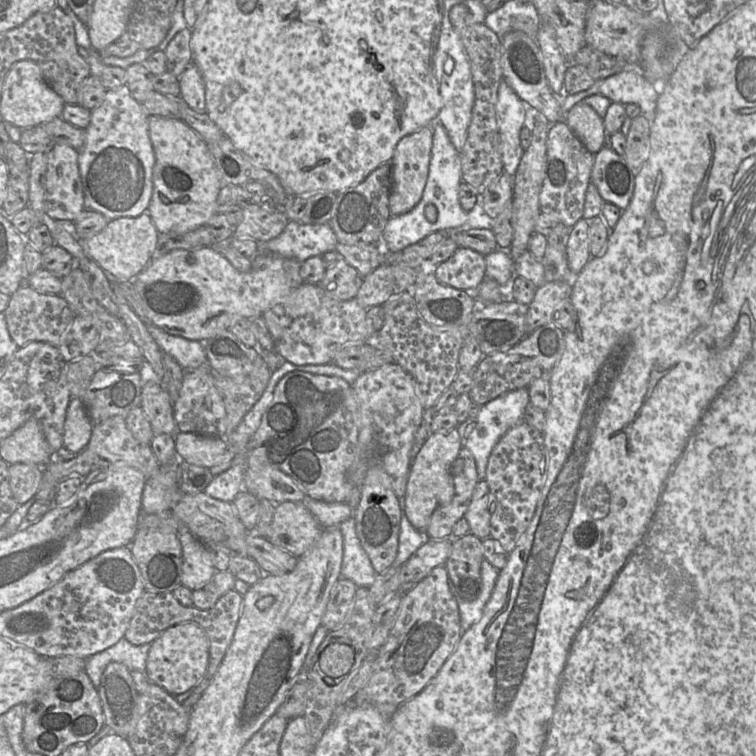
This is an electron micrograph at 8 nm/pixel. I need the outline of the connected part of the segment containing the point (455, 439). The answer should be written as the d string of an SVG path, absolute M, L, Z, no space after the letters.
M457 427L447 432L433 432L412 461L404 495L405 513L409 522L421 533L425 533L433 512L438 507L448 504L454 496L451 466L461 448Z

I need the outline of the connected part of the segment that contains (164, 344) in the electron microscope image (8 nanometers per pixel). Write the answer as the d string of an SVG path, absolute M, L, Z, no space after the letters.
M152 324L146 326L160 350L172 356L184 370L193 370L207 364L202 342L170 335Z

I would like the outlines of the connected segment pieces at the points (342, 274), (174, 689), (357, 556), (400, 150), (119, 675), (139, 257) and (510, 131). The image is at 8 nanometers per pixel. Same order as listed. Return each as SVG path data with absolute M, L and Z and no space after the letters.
M342 256L336 264L327 268L318 284L329 296L339 301L346 301L357 296L363 277L356 268L348 264Z
M184 622L167 628L151 643L146 674L151 683L172 695L193 689L205 676L209 664L209 639L196 622Z
M354 517L338 527L343 535L341 577L353 581L358 587L370 587L377 573L357 536Z
M426 126L404 136L396 145L390 162L392 167L392 186L389 198L391 216L409 212L421 200L428 179L432 140L433 129L431 126Z
M120 662L109 663L98 687L104 723L115 734L127 739L135 727L137 692L130 670Z
M147 212L137 217L110 220L101 232L87 240L77 237L73 221L61 220L61 222L64 229L79 241L85 254L94 260L106 274L111 274L118 281L133 281L158 254L159 232Z
M501 80L496 103L496 118L501 142L505 173L515 175L524 149L520 143L520 130L530 123L531 110L513 89Z

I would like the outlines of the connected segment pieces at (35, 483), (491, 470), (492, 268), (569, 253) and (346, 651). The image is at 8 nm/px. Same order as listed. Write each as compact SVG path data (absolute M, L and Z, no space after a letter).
M33 464L9 465L9 485L18 505L23 505L37 493L43 468Z
M525 421L509 429L488 460L486 481L491 493L490 537L510 553L527 530L537 507L546 474L544 435Z
M497 248L485 256L486 278L494 279L503 287L503 297L506 301L513 301L512 285L515 274L515 262L505 250Z
M581 218L570 228L566 245L566 257L570 271L577 276L591 259L589 224Z
M334 643L320 657L322 671L335 679L334 686L345 680L354 664L354 650L347 644Z

